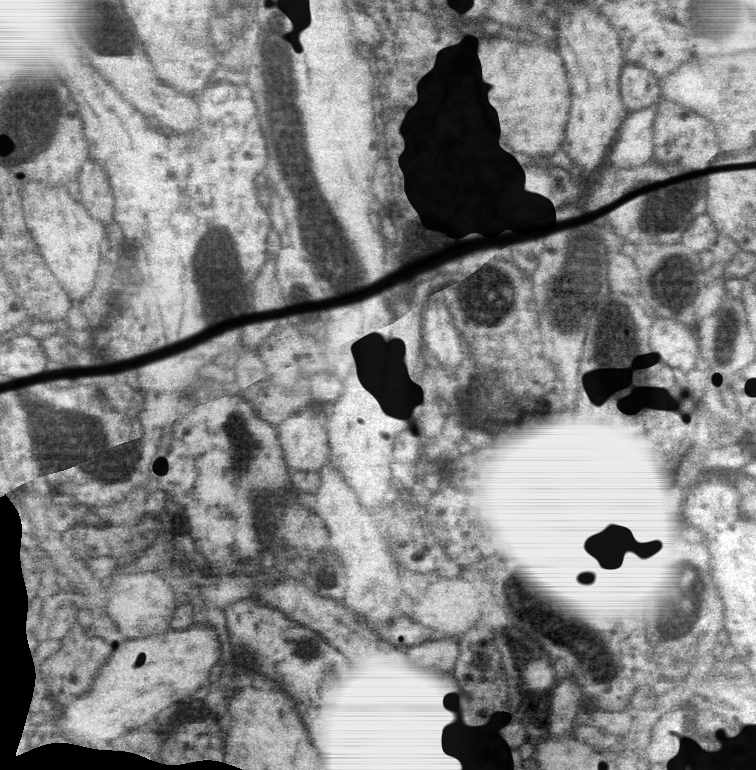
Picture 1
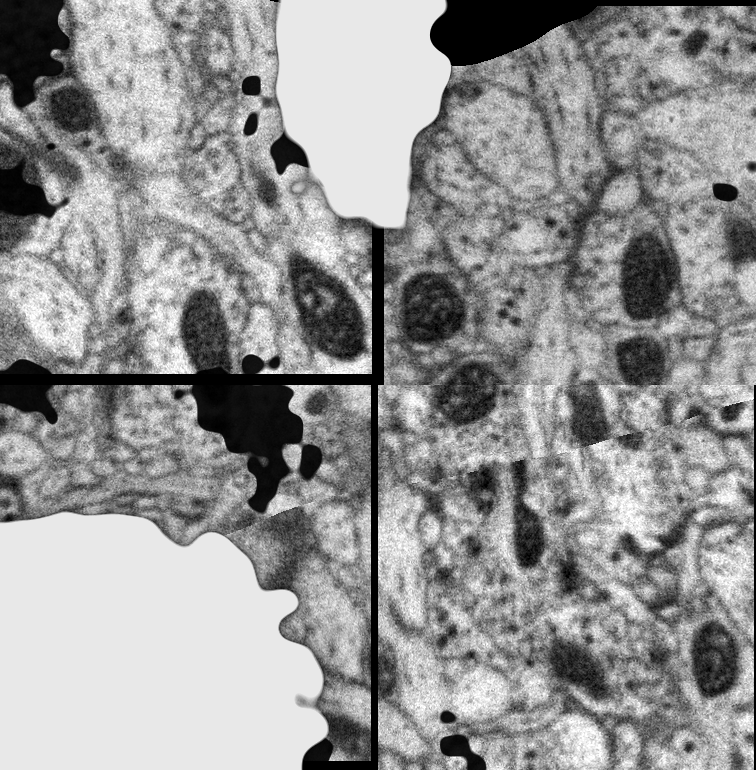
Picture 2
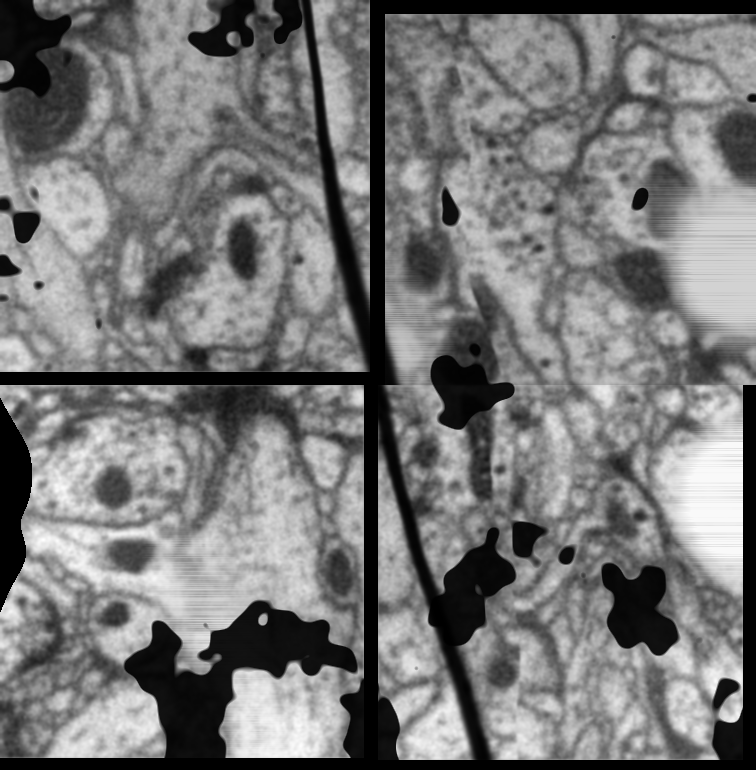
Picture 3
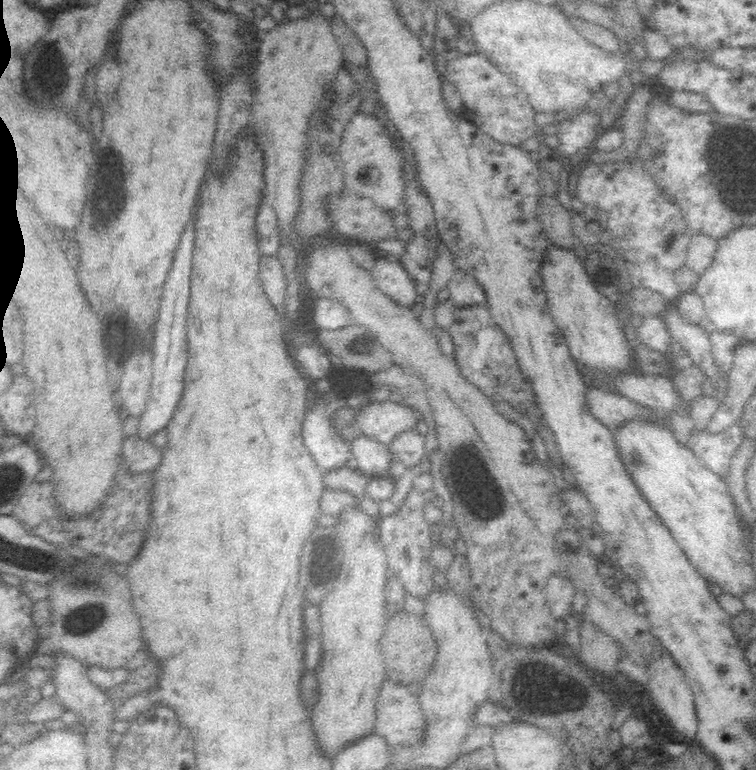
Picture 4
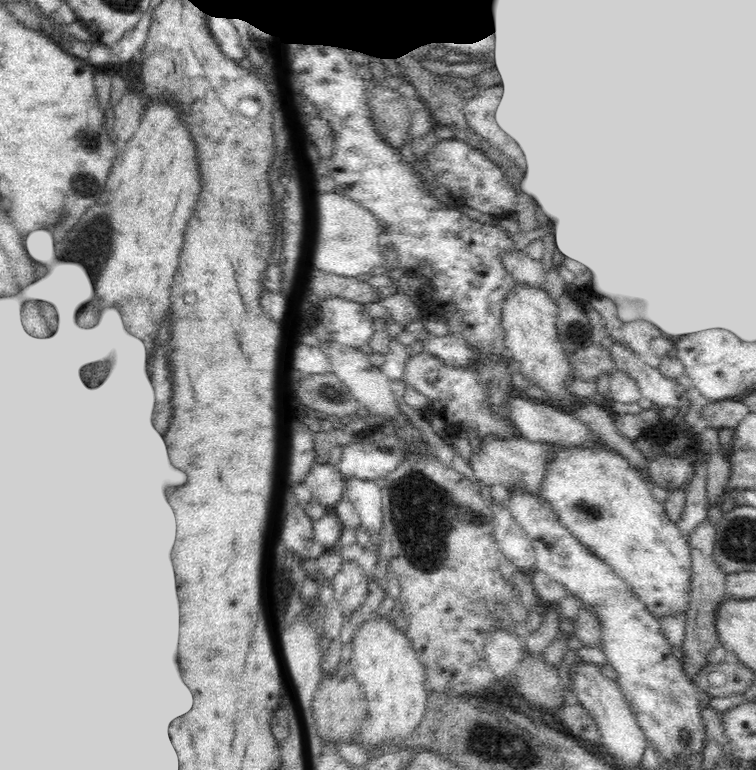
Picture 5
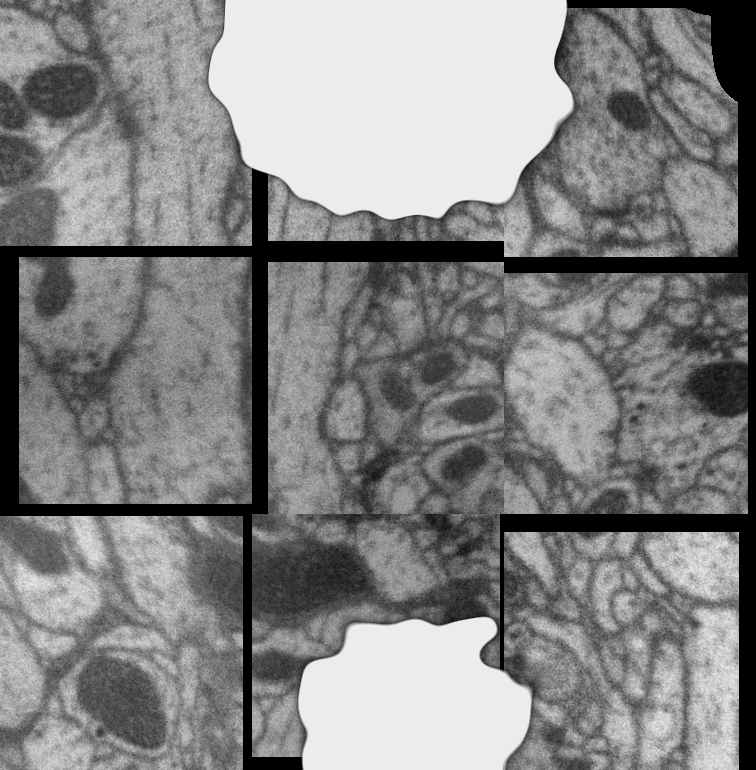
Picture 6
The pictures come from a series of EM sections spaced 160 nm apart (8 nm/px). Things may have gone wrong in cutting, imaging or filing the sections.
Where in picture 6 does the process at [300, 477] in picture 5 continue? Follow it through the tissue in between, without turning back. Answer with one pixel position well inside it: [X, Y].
[345, 419]

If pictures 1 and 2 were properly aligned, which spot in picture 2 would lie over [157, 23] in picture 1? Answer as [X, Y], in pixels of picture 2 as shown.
[121, 94]

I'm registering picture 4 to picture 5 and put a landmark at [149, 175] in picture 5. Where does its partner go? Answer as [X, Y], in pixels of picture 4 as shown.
[143, 122]

